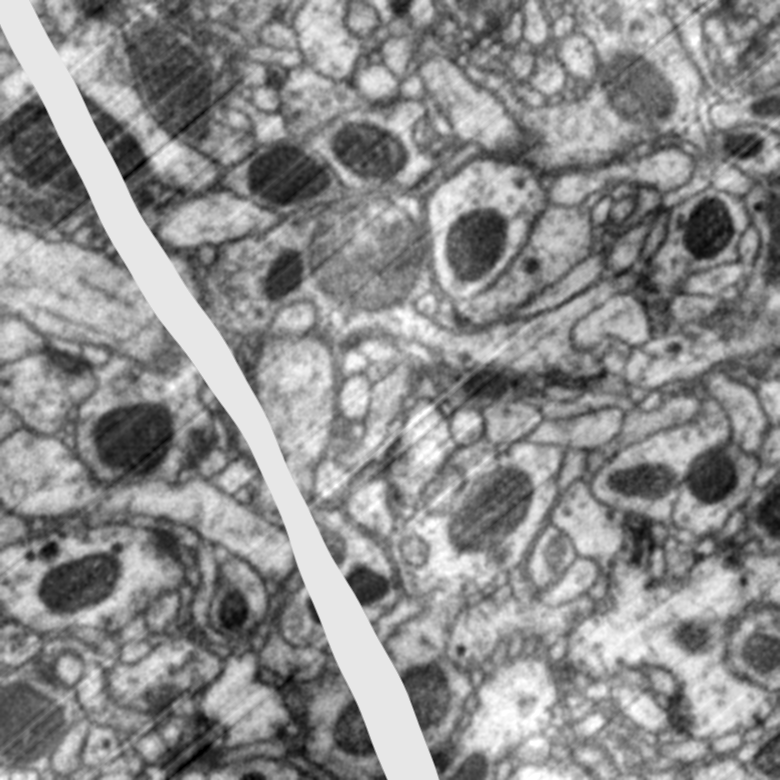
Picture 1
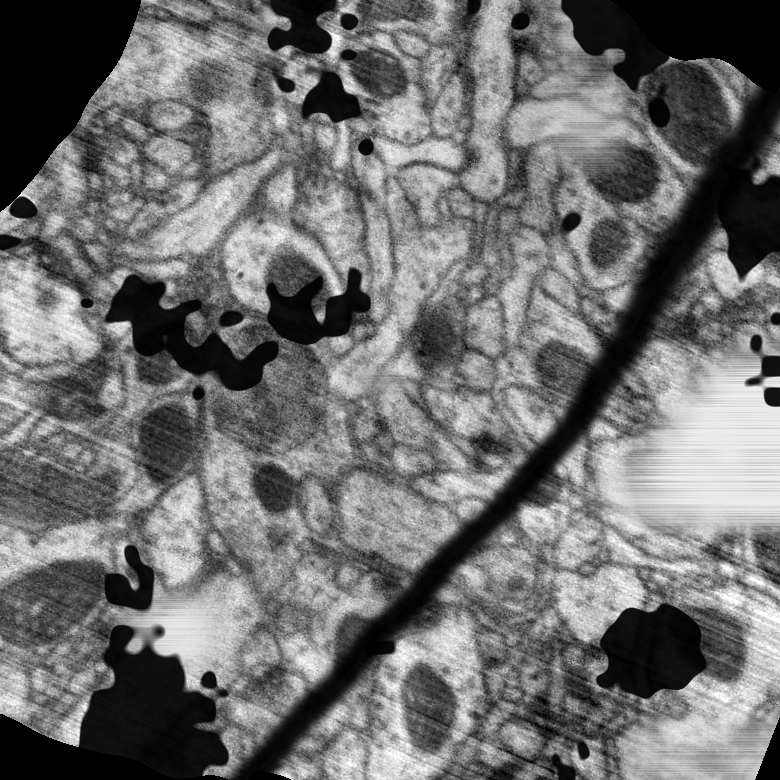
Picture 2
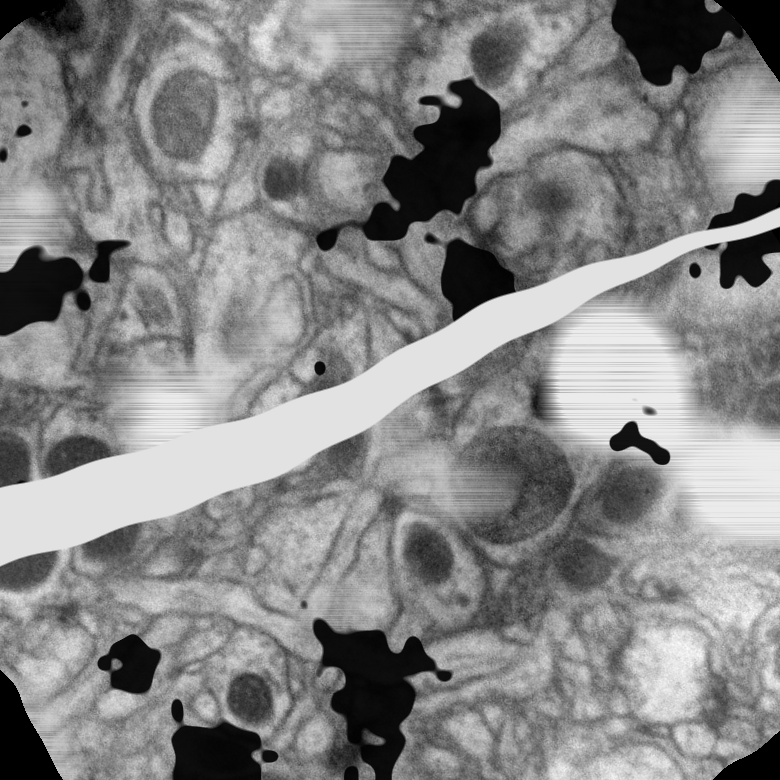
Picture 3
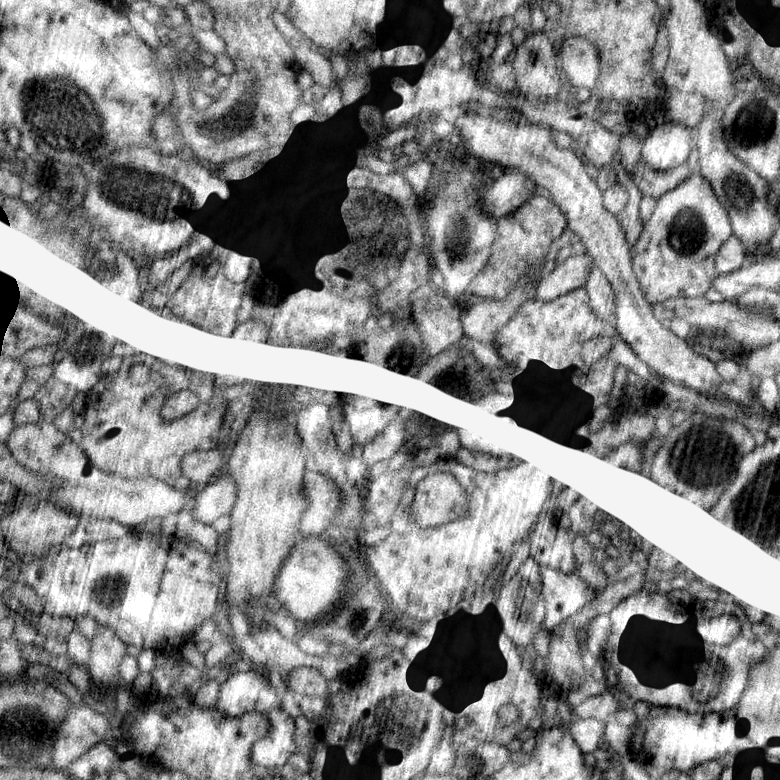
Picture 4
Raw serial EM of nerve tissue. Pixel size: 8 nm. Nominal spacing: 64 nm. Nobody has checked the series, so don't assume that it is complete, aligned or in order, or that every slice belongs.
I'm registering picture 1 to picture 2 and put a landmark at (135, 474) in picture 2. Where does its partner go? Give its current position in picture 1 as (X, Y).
(235, 162)

